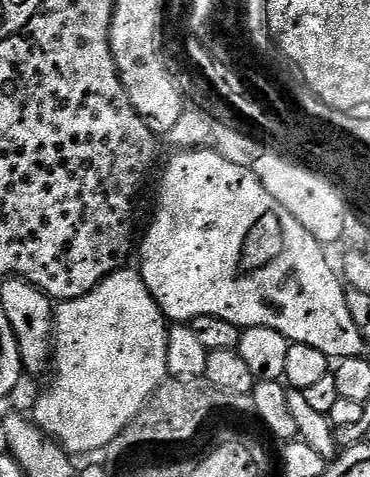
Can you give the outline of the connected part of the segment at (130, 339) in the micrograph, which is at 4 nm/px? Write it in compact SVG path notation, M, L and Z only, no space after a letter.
M124 267L111 273L93 291L89 291L84 297L78 297L72 301L61 301L53 309L53 370L55 378L51 381L51 386L39 397L39 402L35 405L33 420L48 437L55 438L68 454L75 453L95 453L106 450L111 440L119 435L123 428L134 419L141 411L143 405L159 389L163 382L168 380L167 372L167 331L169 322L163 316L159 305L153 299L153 295L145 287L142 275L131 267Z

